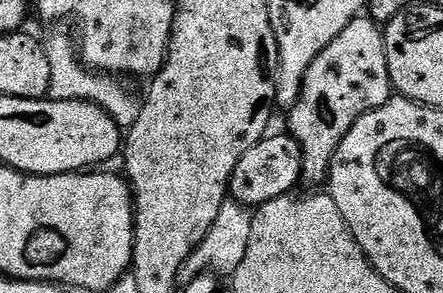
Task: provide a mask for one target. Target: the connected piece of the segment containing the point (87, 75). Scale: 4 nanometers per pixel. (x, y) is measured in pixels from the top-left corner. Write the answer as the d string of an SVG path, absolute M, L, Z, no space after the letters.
M55 34L46 41L46 54L51 67L51 86L48 97L59 101L91 101L100 106L118 127L128 128L139 116L140 99L137 99L122 85L120 79L108 73L96 73L86 68L80 59L74 39L69 35Z

